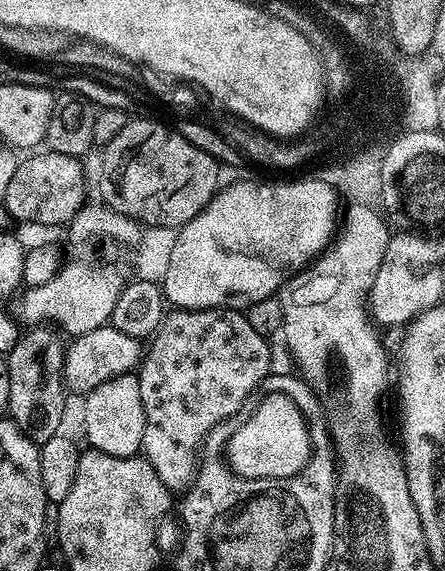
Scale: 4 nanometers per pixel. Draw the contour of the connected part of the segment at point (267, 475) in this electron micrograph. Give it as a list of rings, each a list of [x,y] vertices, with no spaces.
[[[266,392],[248,420],[229,436],[224,448],[225,463],[245,480],[279,480],[294,476],[310,460],[310,430],[307,417],[288,394]]]

